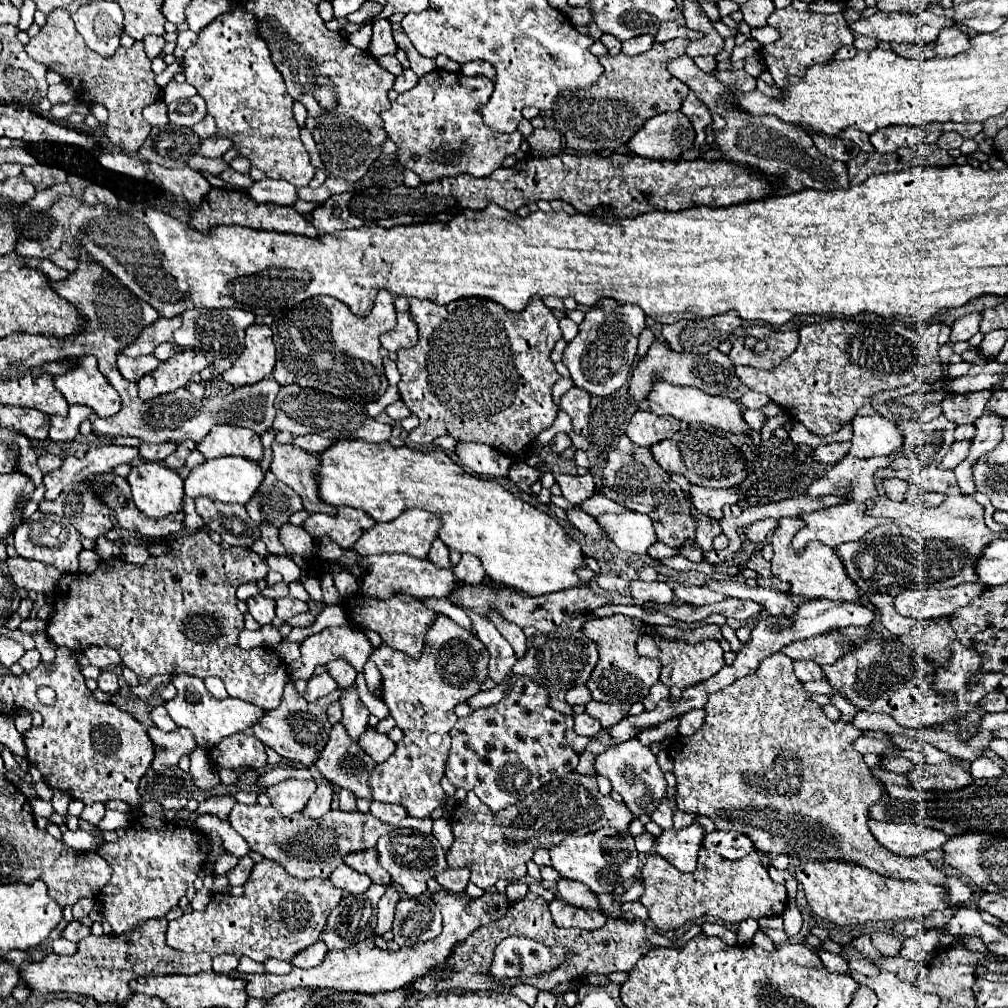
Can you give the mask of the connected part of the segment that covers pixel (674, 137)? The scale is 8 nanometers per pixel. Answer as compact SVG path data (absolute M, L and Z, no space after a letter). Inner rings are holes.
M666 112L650 118L626 148L644 158L678 160L694 144L694 130L682 112Z

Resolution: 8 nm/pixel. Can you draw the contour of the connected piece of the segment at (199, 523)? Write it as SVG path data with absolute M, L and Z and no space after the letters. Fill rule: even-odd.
M188 498L188 514L184 516L184 528L190 528L190 530L198 530L204 526L204 520L200 518L200 514L196 512L196 506L194 506L194 500Z

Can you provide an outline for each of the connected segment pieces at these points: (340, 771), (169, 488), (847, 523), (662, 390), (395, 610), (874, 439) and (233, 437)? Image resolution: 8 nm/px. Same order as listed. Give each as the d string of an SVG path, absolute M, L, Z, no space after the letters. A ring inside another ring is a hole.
M338 722L330 730L330 740L316 760L318 772L332 784L354 792L356 798L370 798L368 776L372 772L372 762L364 756L360 744L352 744L344 726Z
M142 462L128 476L134 504L152 518L182 512L184 484L182 478L160 462Z
M848 500L848 502L842 502L842 504L836 504L836 506L830 506L830 508L824 508L824 510L818 510L818 512L810 512L810 514L800 514L798 518L804 520L804 528L798 530L798 534L794 536L792 540L792 546L794 550L804 550L808 542L822 542L830 548L838 548L838 544L842 542L850 542L850 540L860 540L868 530L880 526L880 524L886 524L888 518L872 518L872 516L866 516L862 512L862 504L860 502L854 502L854 500Z
M656 380L652 384L652 390L648 394L648 404L650 404L650 410L654 414L660 414L660 416L674 416L678 418L680 422L686 422L686 424L698 424L698 426L720 426L720 430L730 430L734 434L748 434L756 444L760 442L760 434L750 430L746 424L744 424L744 418L742 418L742 412L740 412L740 406L738 402L730 400L730 398L722 398L722 396L710 396L710 394L704 394L702 390L698 388L692 388L692 386L672 386L672 384L666 384L664 380Z
M354 594L352 600L348 600L344 604L346 608L346 614L350 618L352 624L356 624L358 628L368 628L368 630L374 630L382 636L382 640L398 650L398 652L404 652L412 658L420 658L422 656L422 650L424 650L424 636L428 632L428 628L434 624L434 620L438 618L438 612L426 608L420 600L408 596L408 594L394 594L390 596L388 600L376 600L376 598L370 598L370 596L364 596L364 594Z
M856 416L852 428L854 434L848 454L854 458L888 456L904 442L900 428L884 416Z
M222 426L212 428L204 440L198 444L198 450L204 458L222 458L222 456L242 456L254 462L260 462L264 456L260 436L248 428Z

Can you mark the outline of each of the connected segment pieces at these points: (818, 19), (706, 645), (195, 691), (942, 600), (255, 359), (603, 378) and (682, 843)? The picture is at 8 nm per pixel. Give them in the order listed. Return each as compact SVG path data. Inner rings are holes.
M788 6L788 8L776 10L768 18L768 26L776 28L780 32L780 38L762 48L762 58L778 86L782 86L786 76L790 76L790 74L804 74L812 64L830 62L832 54L838 48L854 42L854 34L850 32L850 28L840 12L826 16L826 14L814 14L814 12L798 12L796 8Z
M644 636L638 640L636 644L640 656L646 658L658 658L662 662L662 674L660 674L660 682L668 684L670 688L670 698L676 698L682 694L684 688L698 684L702 680L708 680L710 676L714 676L726 662L724 662L724 650L720 648L720 642L714 638L706 638L700 640L698 644L690 644L686 640L652 640L650 636Z
M176 674L174 676L174 686L178 690L178 696L170 702L166 702L166 710L170 714L170 718L182 726L182 728L190 728L196 736L198 746L202 748L212 748L216 746L222 738L244 732L246 728L252 728L262 716L264 716L264 708L238 700L238 698L226 698L226 700L216 700L204 686L204 682L196 676L188 676L188 674Z
M960 584L948 590L904 590L894 598L894 608L898 614L916 620L952 616L956 608L970 604L970 600L984 590L982 584Z
M252 324L246 330L246 346L242 356L232 364L222 378L232 386L256 384L268 378L274 370L276 348L272 342L272 330L266 324Z
M606 300L602 308L592 308L586 312L580 332L562 352L562 362L570 370L570 378L582 390L592 396L608 396L620 390L628 378L636 356L638 334L646 328L644 312L636 306L616 306L612 300Z
M692 824L682 830L664 830L654 840L654 852L668 860L680 872L692 872L696 870L696 858L698 850L702 848L702 838L704 832L698 824Z

